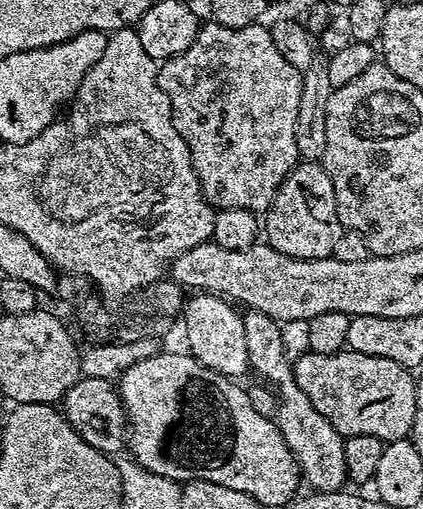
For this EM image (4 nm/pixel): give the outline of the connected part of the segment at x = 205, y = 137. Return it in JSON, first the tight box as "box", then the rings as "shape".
{"box":[159,23,302,215],"shape":[[[214,23],[204,24],[200,28],[195,42],[184,53],[170,57],[169,60],[159,65],[159,86],[165,91],[171,104],[173,127],[177,127],[177,135],[181,135],[181,139],[185,139],[185,143],[189,147],[189,155],[193,159],[193,167],[197,171],[197,179],[203,191],[203,198],[216,210],[244,209],[256,215],[263,215],[271,208],[280,183],[289,176],[296,165],[300,164],[299,152],[297,151],[297,106],[301,103],[302,82],[302,72],[278,53],[277,46],[273,44],[270,28],[263,23],[256,23],[249,27],[237,27],[236,29]]]}

